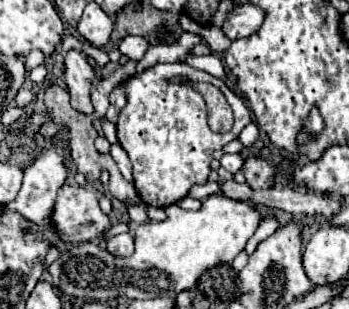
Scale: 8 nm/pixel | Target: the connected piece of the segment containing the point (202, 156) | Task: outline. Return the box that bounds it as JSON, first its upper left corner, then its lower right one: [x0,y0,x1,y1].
[117,62,251,208]

